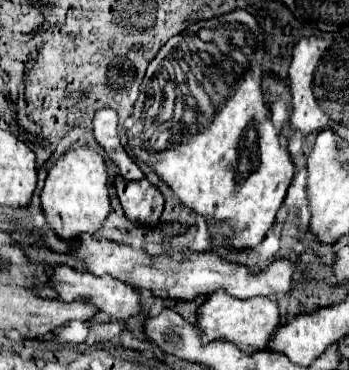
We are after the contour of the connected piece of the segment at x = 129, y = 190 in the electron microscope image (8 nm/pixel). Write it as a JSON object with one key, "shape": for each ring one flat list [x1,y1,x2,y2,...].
{"shape":[[115,176,115,188,127,218,149,226,159,222,165,200,163,194,147,178,127,182,123,176]]}

